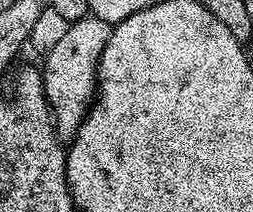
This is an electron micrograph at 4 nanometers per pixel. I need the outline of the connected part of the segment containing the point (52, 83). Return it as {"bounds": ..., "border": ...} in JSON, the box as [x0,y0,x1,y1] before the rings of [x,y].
{"bounds":[40,17,112,137],"border":[[[87,17],[69,24],[65,30],[51,45],[46,64],[41,64],[40,70],[54,126],[59,136],[70,137],[77,132],[96,98],[98,62],[104,53],[104,45],[108,45],[112,27],[102,19]]]}

